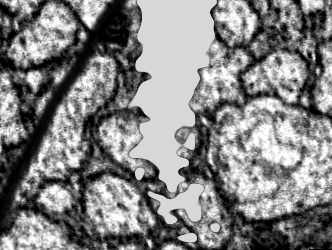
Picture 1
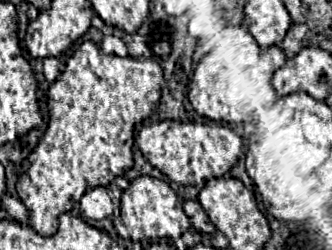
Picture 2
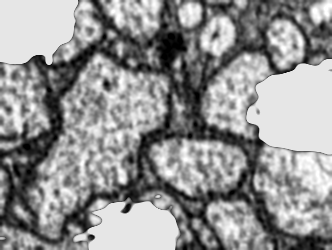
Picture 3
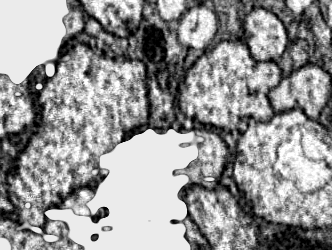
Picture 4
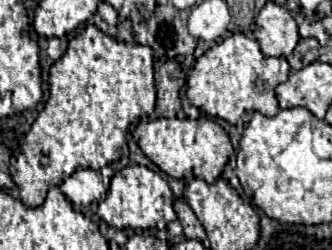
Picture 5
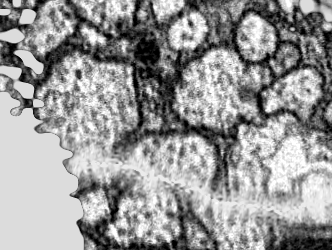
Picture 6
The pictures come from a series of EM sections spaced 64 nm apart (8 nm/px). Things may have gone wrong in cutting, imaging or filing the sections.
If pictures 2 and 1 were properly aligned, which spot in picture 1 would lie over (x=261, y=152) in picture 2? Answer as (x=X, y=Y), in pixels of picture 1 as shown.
(x=220, y=148)

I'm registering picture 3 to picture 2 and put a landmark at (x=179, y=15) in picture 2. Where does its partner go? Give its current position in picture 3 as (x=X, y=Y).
(x=192, y=28)

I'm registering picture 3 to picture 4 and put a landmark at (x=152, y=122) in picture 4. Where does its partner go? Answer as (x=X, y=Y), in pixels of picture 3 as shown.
(x=171, y=133)

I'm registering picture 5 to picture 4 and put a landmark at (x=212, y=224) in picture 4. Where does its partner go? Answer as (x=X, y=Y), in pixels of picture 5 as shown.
(x=211, y=214)

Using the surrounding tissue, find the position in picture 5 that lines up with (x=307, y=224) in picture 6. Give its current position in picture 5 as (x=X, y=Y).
(x=298, y=222)

